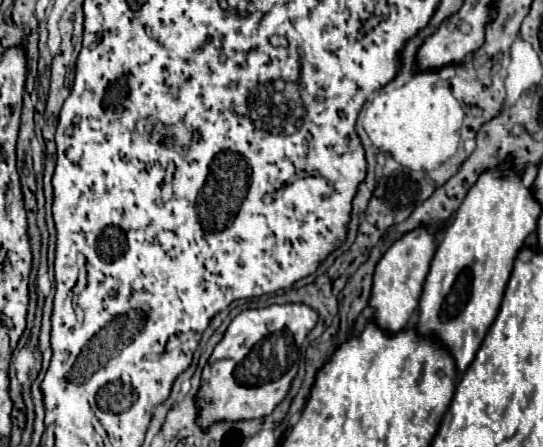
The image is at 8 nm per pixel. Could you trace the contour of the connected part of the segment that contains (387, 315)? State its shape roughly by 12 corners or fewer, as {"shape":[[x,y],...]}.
{"shape":[[420,225],[380,259],[370,305],[394,333],[408,325],[436,251]]}

